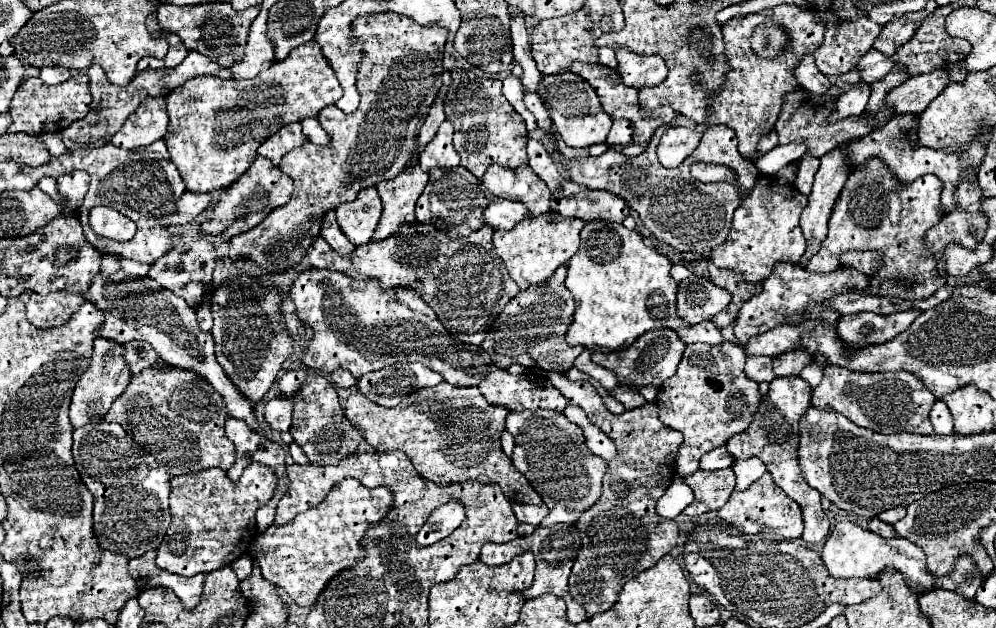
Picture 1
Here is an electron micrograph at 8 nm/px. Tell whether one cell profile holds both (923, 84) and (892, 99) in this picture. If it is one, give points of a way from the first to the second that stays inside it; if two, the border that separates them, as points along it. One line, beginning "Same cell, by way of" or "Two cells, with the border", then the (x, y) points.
Same cell, by way of (894, 97)

